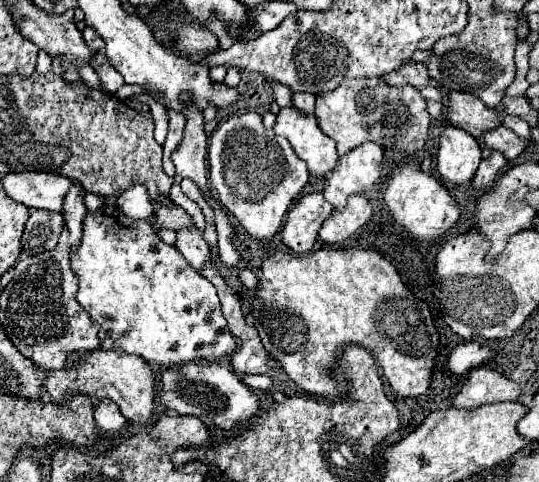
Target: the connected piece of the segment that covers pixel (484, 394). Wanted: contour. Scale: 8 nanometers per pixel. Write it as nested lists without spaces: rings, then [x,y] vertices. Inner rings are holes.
[[[486,367],[472,369],[466,385],[454,399],[458,409],[476,409],[494,401],[516,401],[520,397],[520,385],[502,373]]]

